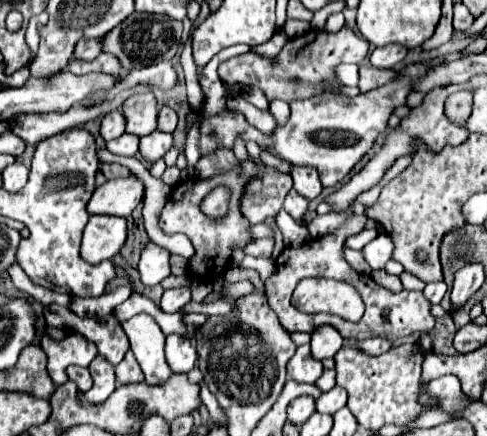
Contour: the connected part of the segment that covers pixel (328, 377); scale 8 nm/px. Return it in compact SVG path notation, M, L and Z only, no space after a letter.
M323 370L321 378L315 382L315 386L317 386L321 392L329 392L329 390L335 386L335 372L333 372L333 370Z

